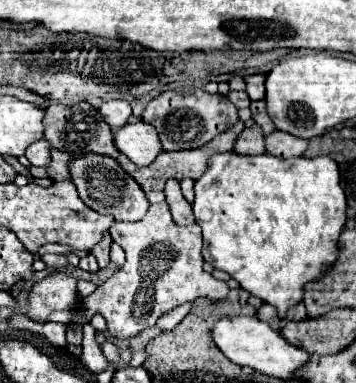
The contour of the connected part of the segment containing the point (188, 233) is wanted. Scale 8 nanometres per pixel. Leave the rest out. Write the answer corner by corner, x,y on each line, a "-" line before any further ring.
166,202
152,204
148,214
140,222
114,222
110,236
126,252
124,266
102,286
98,286
90,296
84,298
84,310
78,314
54,311
47,322
84,325
94,314
104,314
108,322
108,332
114,338
132,338
144,328
152,328
158,318
186,302
196,298
222,300
228,296
228,284
216,280
212,274
204,272
202,264
202,232
198,224
178,226
168,210

